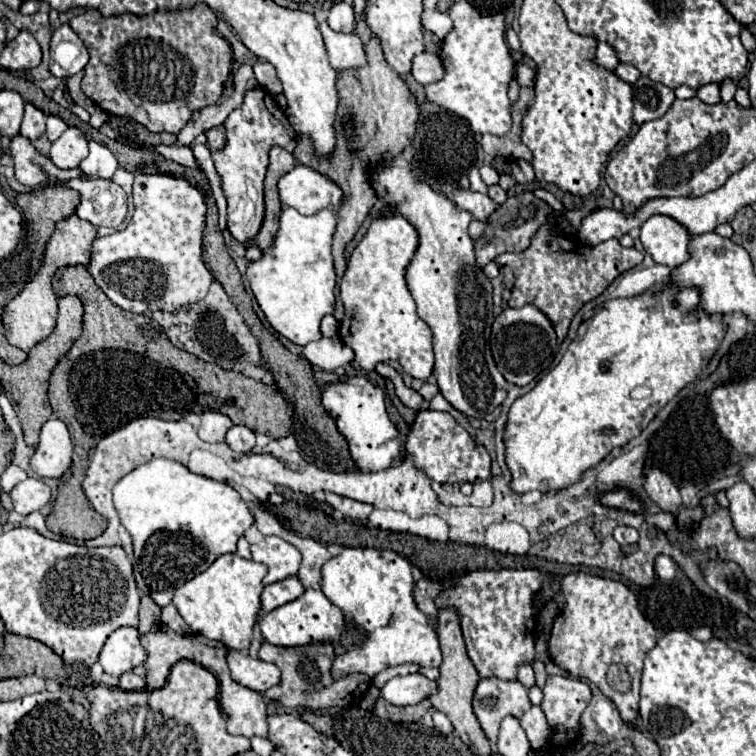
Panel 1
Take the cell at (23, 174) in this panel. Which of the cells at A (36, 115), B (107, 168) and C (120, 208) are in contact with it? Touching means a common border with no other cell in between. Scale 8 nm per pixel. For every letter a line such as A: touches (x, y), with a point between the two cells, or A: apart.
A: touches (25, 136)
B: touches (82, 171)
C: touches (69, 179)

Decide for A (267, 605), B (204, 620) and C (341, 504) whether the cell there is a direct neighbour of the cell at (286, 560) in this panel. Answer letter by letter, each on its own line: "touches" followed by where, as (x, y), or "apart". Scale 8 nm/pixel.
A: touches (280, 580)
B: touches (264, 565)
C: apart

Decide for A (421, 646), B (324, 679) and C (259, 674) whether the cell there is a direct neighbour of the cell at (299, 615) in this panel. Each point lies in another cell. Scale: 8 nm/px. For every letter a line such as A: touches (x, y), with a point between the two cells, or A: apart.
A: touches (347, 618)
B: touches (303, 645)
C: apart

